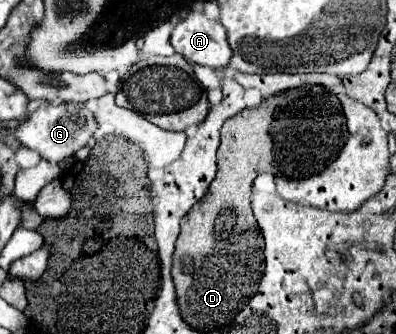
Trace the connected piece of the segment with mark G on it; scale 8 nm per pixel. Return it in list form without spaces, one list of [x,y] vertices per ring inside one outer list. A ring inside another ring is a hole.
[[[47,104],[41,106],[39,110],[35,110],[19,128],[17,128],[17,138],[23,146],[35,150],[41,154],[43,160],[57,164],[63,158],[73,156],[79,148],[87,146],[93,132],[97,130],[97,120],[93,116],[93,112],[89,112],[85,106],[81,104]]]

